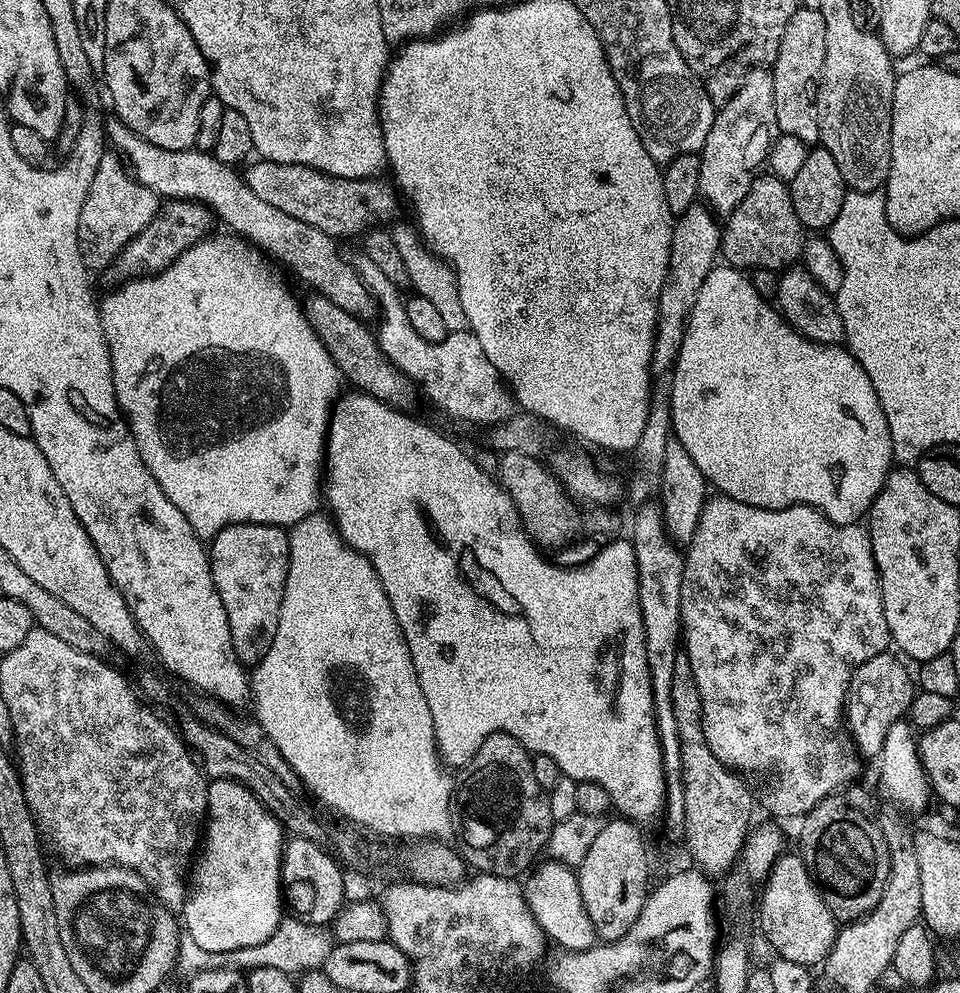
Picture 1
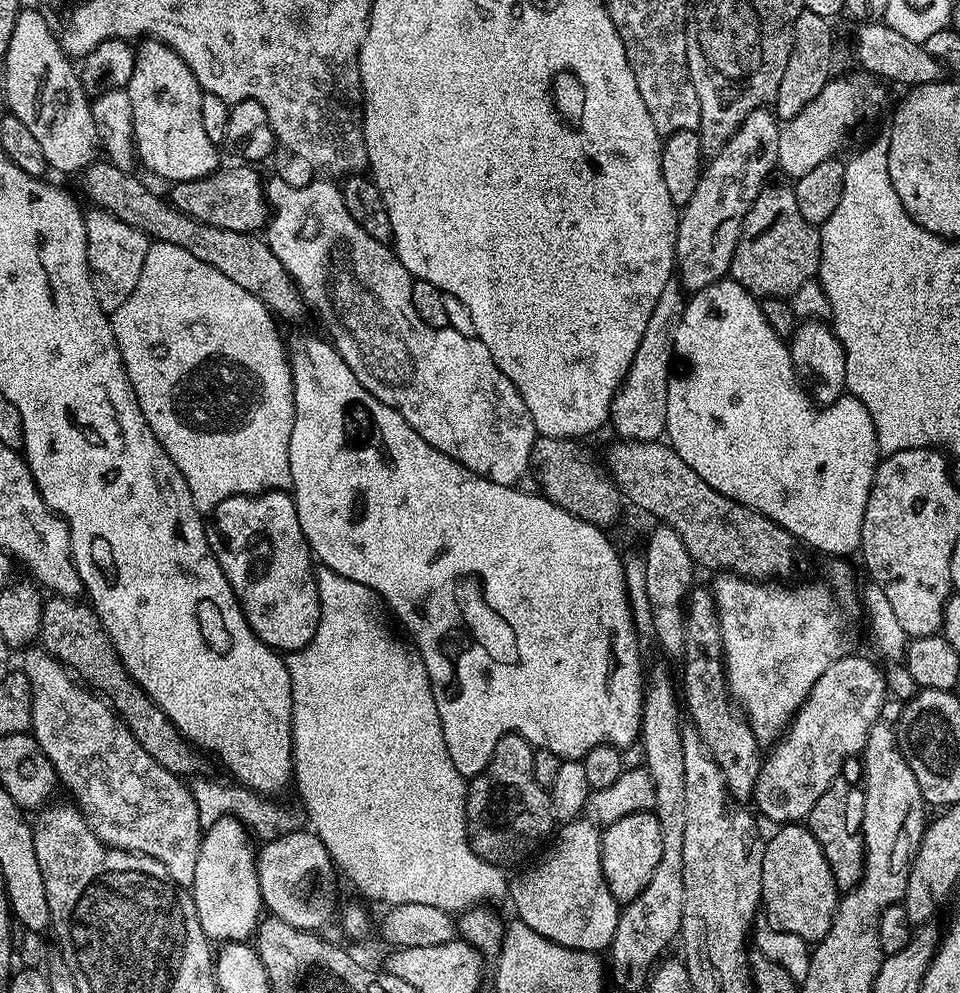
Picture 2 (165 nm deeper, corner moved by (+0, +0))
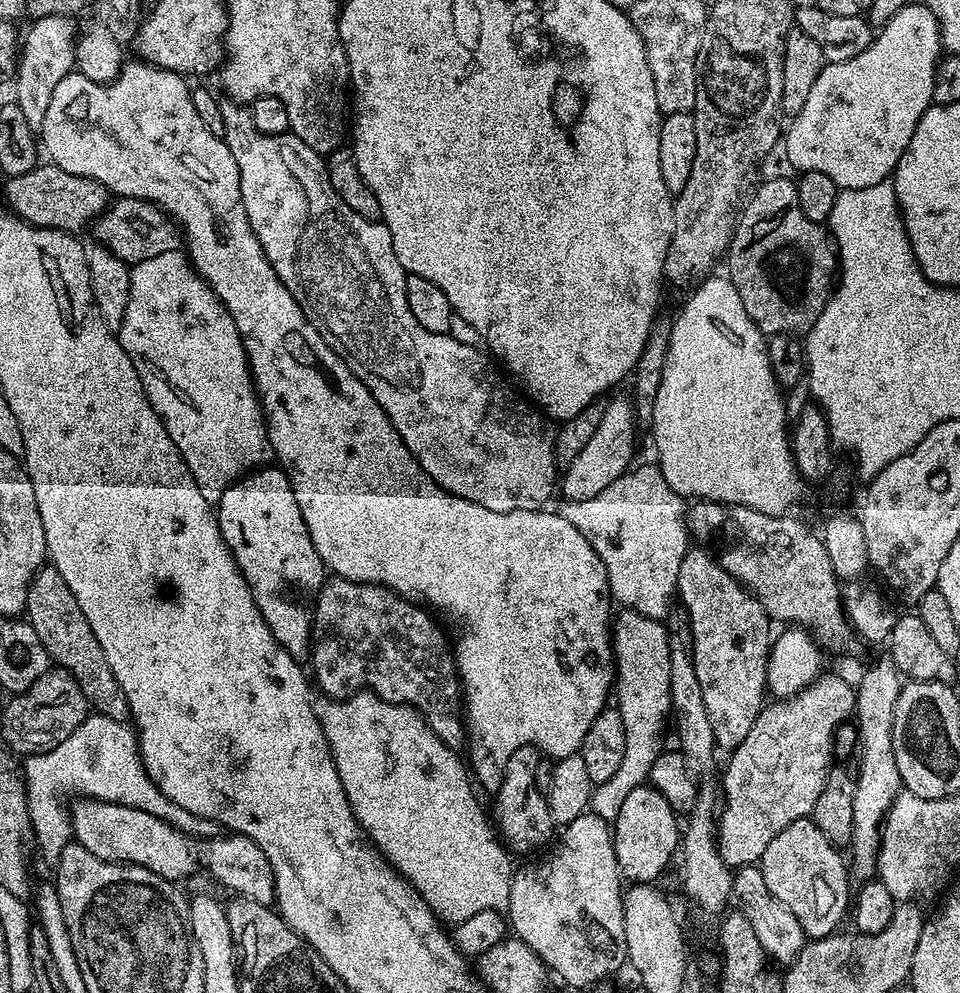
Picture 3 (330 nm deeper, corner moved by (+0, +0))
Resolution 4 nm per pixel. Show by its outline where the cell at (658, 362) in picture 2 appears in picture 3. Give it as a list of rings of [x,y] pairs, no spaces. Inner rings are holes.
[[[613,395],[612,401],[604,404],[602,422],[598,422],[598,430],[582,446],[582,450],[576,457],[567,461],[565,470],[562,472],[562,488],[564,484],[563,499],[585,500],[594,498],[594,494],[602,494],[610,482],[617,480],[623,472],[633,467],[632,455],[636,452],[636,409],[633,401],[624,396]]]

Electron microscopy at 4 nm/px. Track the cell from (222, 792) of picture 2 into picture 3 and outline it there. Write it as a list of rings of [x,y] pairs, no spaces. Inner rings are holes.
[[[89,714],[82,726],[78,726],[70,738],[54,746],[54,750],[23,757],[22,775],[34,840],[40,843],[40,852],[49,862],[59,860],[62,850],[73,839],[70,808],[67,803],[64,805],[67,796],[134,806],[138,810],[146,810],[146,814],[154,814],[154,818],[174,825],[193,838],[211,838],[218,832],[214,821],[203,820],[190,814],[190,810],[182,810],[182,806],[162,794],[159,783],[144,768],[137,733],[123,720]]]

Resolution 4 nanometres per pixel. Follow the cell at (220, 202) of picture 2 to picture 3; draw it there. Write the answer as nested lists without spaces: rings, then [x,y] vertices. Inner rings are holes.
[[[133,196],[113,199],[108,209],[94,221],[95,228],[95,243],[108,248],[114,258],[122,258],[122,262],[129,266],[146,262],[146,258],[155,258],[157,254],[175,252],[182,244],[182,233],[176,221],[163,208]]]

